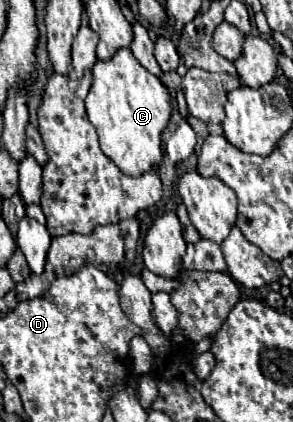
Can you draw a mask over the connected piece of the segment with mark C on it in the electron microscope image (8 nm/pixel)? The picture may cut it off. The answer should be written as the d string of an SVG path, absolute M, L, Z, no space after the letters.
M118 49L108 61L96 61L92 87L86 97L86 111L90 123L98 131L100 149L126 175L138 177L162 161L160 135L172 113L170 93L156 75L136 61L130 49Z

